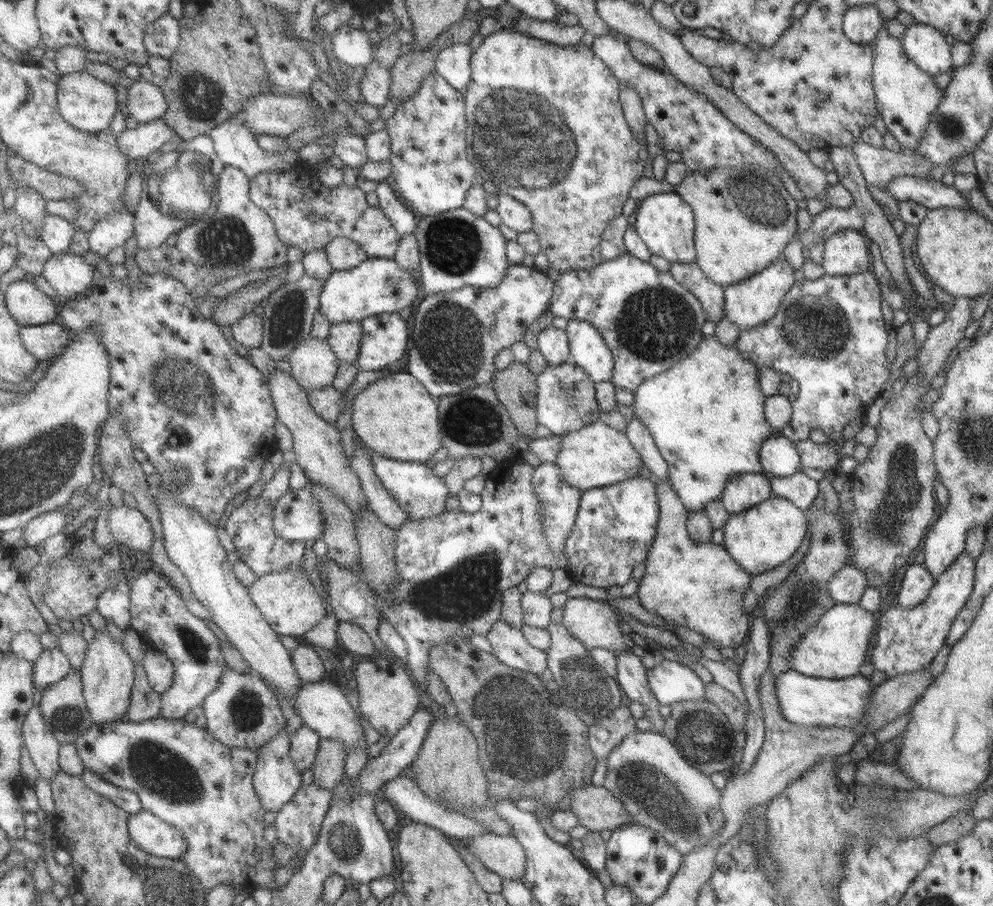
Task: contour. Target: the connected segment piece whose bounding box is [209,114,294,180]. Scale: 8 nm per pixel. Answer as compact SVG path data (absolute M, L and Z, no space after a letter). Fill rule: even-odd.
M237 114L211 130L211 139L226 165L239 167L253 180L261 172L273 173L294 166L281 155L271 155L257 142L257 137Z

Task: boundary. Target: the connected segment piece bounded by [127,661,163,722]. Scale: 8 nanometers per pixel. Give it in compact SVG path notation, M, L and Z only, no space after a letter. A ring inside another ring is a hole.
M135 663L135 686L131 688L132 704L127 712L128 720L143 722L161 716L162 694L151 686L145 664Z

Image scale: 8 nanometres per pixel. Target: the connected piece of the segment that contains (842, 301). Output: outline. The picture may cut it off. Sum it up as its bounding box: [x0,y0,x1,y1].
[735,271,889,451]

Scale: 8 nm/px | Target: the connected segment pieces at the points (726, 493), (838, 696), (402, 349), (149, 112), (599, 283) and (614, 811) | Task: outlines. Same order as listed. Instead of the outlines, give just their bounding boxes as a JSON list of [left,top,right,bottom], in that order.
[[720,473,771,514],[773,669,875,728],[357,313,413,372],[126,78,170,124],[550,253,707,393],[570,785,631,831]]

